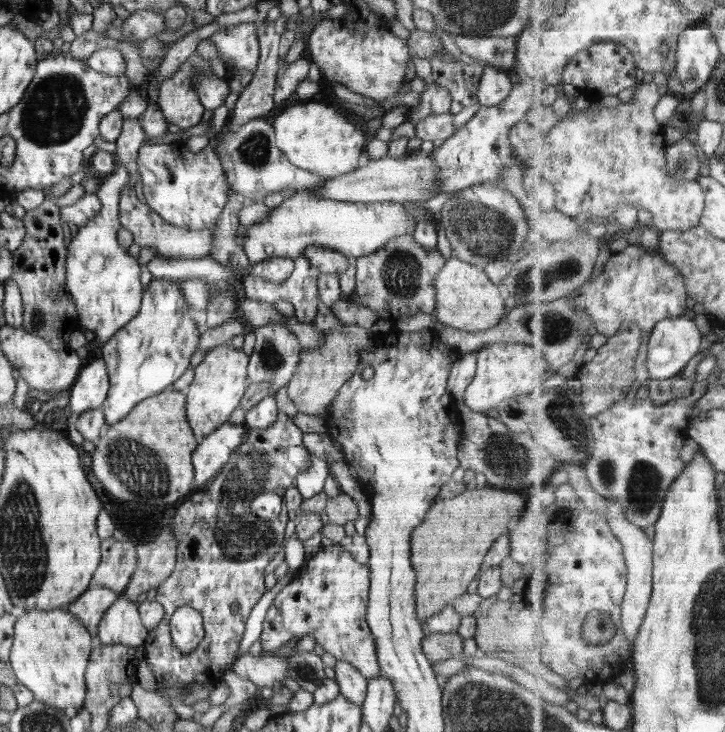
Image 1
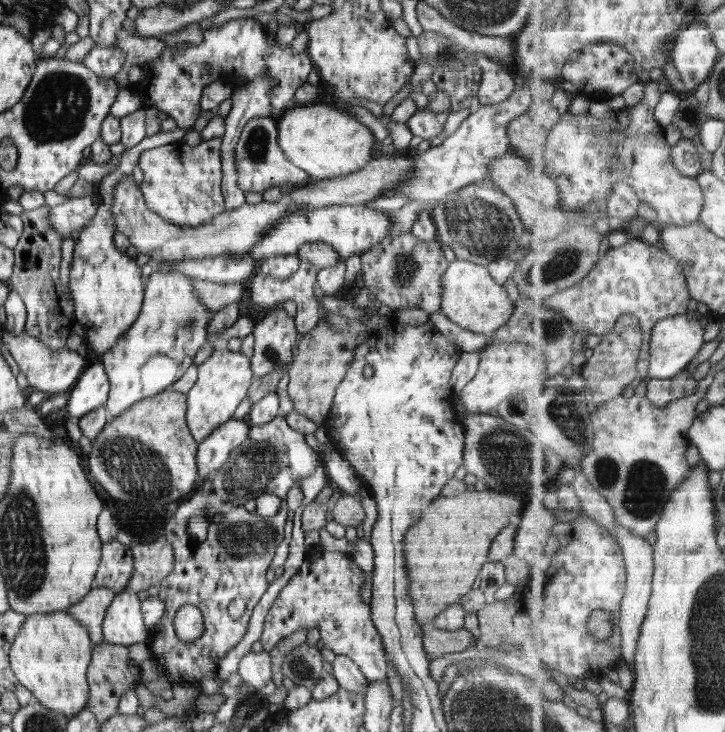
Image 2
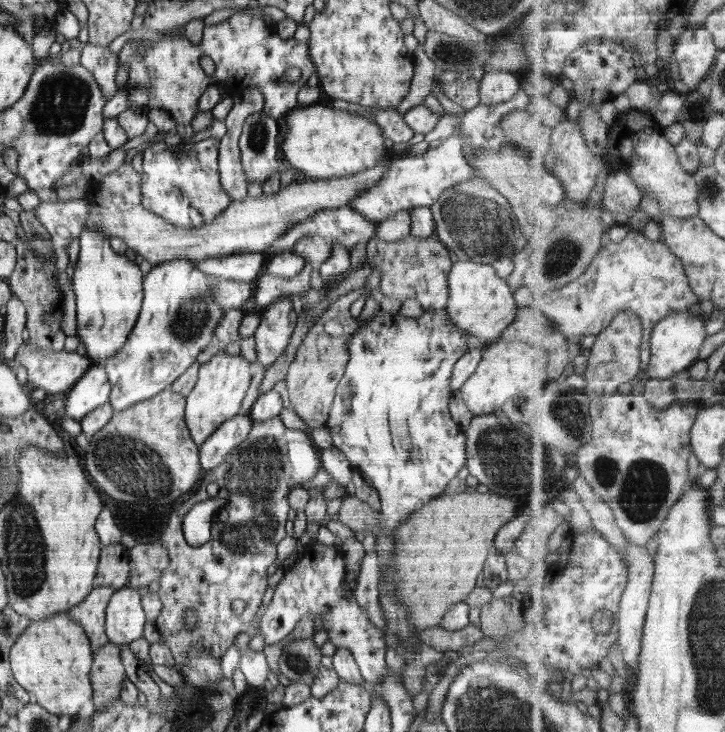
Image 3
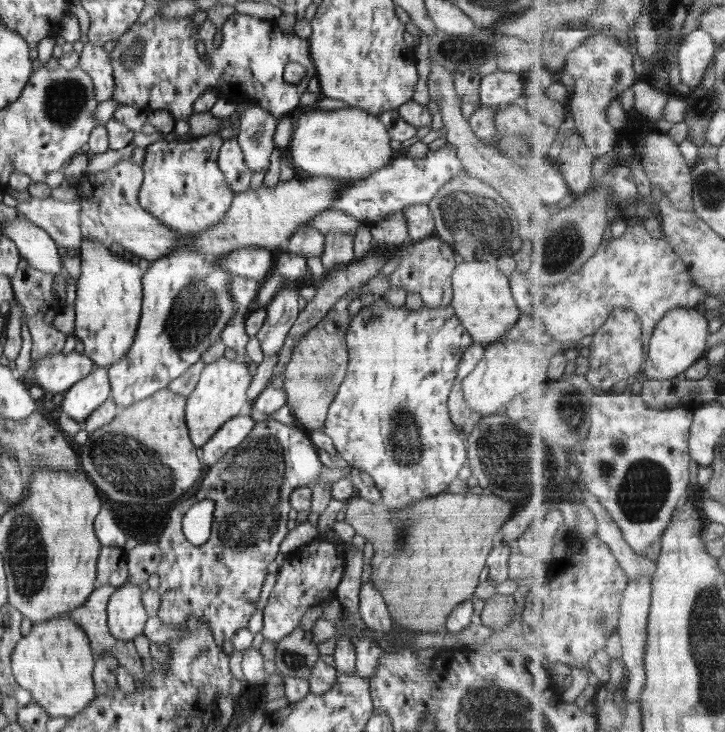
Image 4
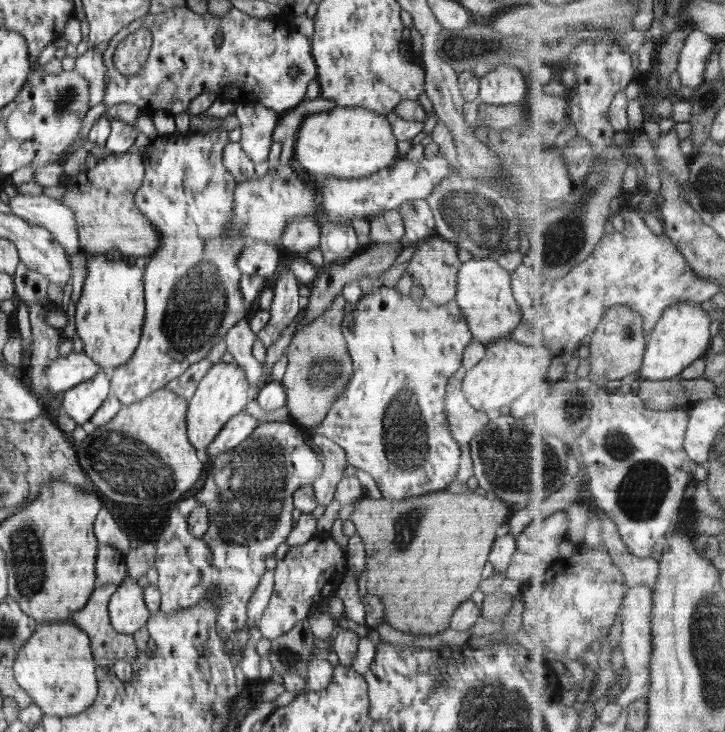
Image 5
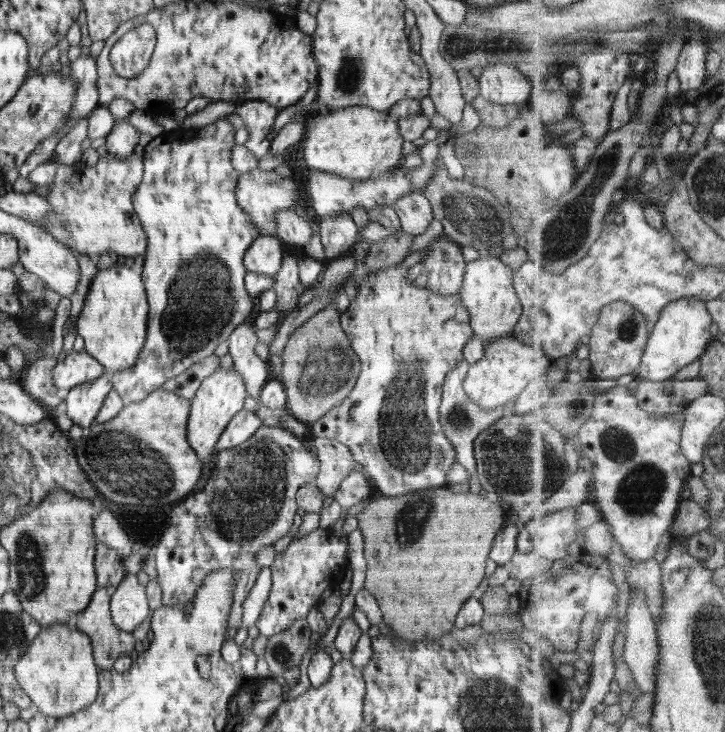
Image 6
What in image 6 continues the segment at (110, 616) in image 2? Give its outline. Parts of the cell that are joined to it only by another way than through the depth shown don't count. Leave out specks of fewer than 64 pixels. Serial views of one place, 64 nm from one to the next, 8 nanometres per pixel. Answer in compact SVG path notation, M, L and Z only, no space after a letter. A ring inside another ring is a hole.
M127 574L116 586L109 603L114 625L126 633L137 629L148 618L151 610L145 586L132 574Z

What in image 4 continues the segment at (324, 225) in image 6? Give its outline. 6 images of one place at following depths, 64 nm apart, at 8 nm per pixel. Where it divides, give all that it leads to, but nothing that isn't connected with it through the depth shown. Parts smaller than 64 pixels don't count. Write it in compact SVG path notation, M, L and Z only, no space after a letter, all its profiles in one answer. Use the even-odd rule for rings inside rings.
M331 232L323 236L325 245L321 261L325 268L325 273L329 270L334 270L335 267L346 266L353 262L354 236L342 234L341 232Z

